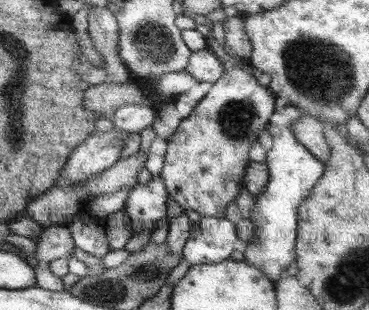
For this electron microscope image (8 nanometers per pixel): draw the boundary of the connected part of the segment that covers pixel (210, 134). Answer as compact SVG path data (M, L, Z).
M215 23L210 36L206 37L207 47L220 46L222 50L211 50L219 56L224 68L224 75L212 85L208 95L194 108L191 115L183 118L177 131L167 140L165 164L159 173L165 181L170 197L184 210L195 210L202 217L225 218L225 208L235 200L244 183L244 174L250 164L248 152L254 141L258 140L260 130L267 127L270 116L275 111L275 95L260 86L250 69L238 65L230 58L225 45L223 23Z

